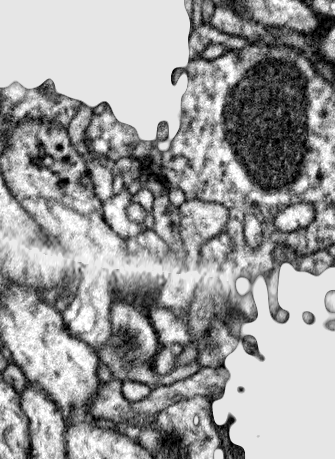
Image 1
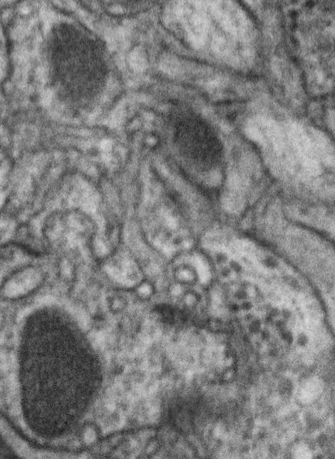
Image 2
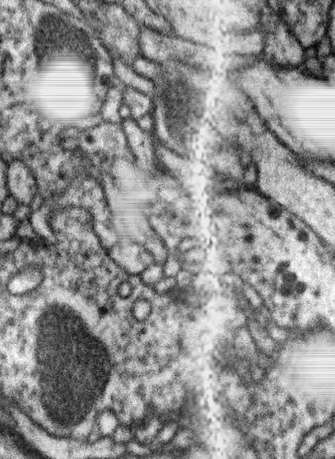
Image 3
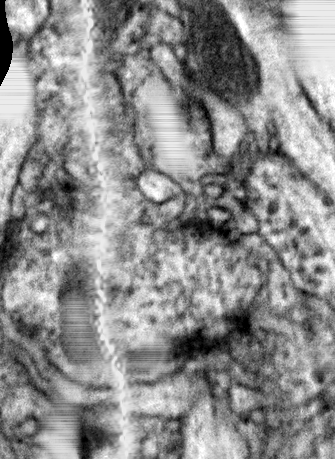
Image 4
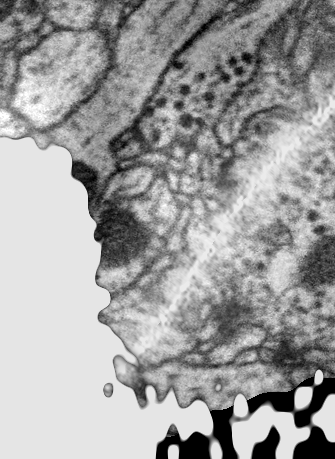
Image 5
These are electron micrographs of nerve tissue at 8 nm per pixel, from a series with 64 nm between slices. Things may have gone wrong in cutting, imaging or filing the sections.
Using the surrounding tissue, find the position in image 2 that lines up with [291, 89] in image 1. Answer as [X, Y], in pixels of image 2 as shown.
[39, 407]

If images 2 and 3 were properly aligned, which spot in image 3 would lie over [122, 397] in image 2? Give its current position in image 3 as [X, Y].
[139, 382]

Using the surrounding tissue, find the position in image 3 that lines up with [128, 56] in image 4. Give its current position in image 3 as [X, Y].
[91, 131]

